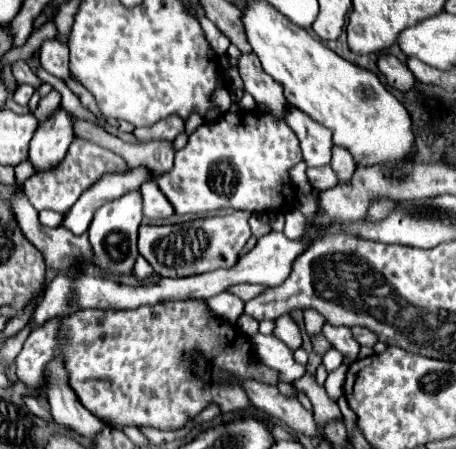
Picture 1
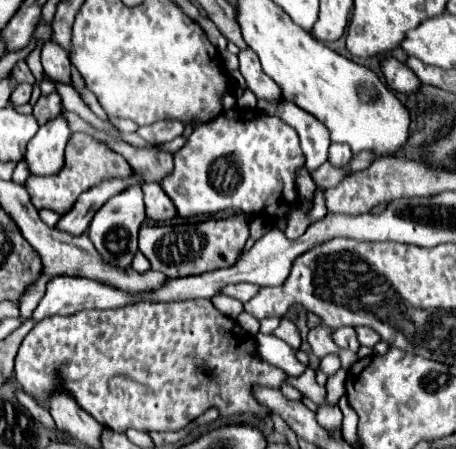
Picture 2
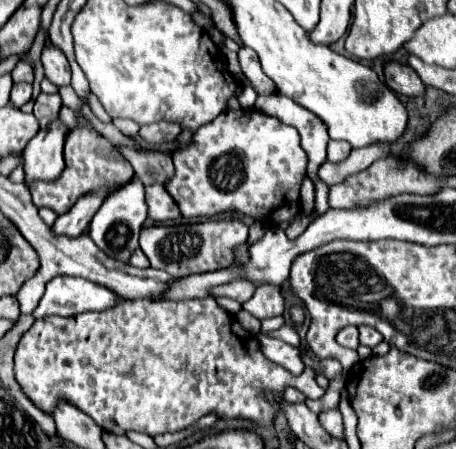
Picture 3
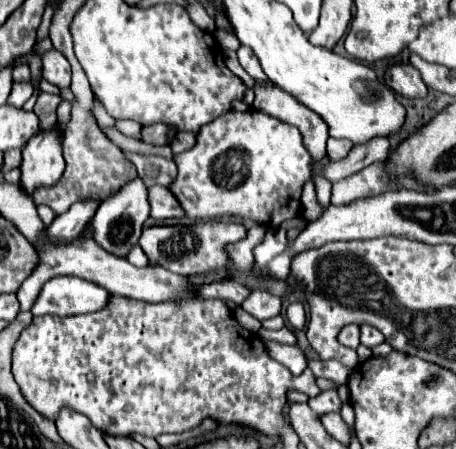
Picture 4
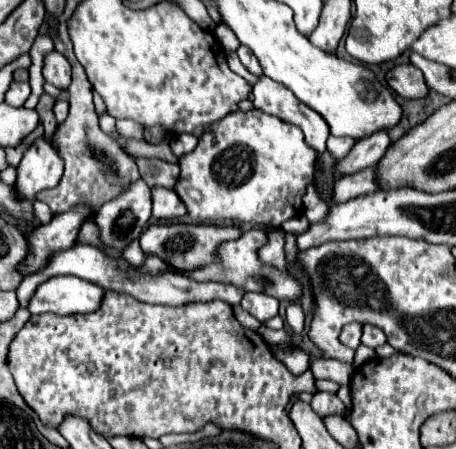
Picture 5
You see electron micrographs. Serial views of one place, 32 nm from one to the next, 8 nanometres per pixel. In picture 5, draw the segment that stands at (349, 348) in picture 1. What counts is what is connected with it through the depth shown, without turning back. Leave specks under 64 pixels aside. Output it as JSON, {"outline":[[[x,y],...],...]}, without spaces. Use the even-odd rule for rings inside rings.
{"outline":[[[352,322],[352,324],[344,326],[344,328],[342,328],[342,334],[340,334],[340,342],[342,342],[342,344],[346,344],[348,348],[356,350],[356,348],[360,346],[362,326],[364,326],[364,324],[360,324],[360,322]]]}

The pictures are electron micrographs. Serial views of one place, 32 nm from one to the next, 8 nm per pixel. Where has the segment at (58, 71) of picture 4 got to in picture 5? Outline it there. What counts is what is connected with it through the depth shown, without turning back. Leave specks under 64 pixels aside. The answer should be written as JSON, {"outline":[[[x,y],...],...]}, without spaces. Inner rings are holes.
{"outline":[[[54,50],[44,58],[44,78],[60,90],[70,86],[70,64],[60,52]]]}

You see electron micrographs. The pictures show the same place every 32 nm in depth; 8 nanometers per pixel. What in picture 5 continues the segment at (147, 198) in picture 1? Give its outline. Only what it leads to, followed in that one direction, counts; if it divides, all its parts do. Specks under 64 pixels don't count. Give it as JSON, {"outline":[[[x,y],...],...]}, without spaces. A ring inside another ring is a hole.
{"outline":[[[154,188],[152,190],[152,216],[156,220],[172,220],[186,216],[188,210],[180,196],[168,188]]]}

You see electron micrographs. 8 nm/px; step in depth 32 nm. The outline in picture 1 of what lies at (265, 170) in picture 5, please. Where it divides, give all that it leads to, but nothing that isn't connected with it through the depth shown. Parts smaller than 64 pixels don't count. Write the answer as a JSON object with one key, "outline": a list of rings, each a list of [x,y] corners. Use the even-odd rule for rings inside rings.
{"outline":[[[256,110],[226,112],[190,134],[190,142],[176,152],[174,168],[158,178],[158,186],[180,216],[202,216],[222,208],[276,216],[296,206],[290,170],[298,162],[302,162],[298,136],[284,120]]]}

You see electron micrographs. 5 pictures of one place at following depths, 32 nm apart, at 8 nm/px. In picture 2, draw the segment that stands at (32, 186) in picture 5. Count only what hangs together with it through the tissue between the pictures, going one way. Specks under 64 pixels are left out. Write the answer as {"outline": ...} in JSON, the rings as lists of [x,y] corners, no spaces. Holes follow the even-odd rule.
{"outline":[[[62,116],[44,124],[28,142],[26,164],[30,176],[54,176],[64,166],[64,146],[70,138],[70,128]]]}

